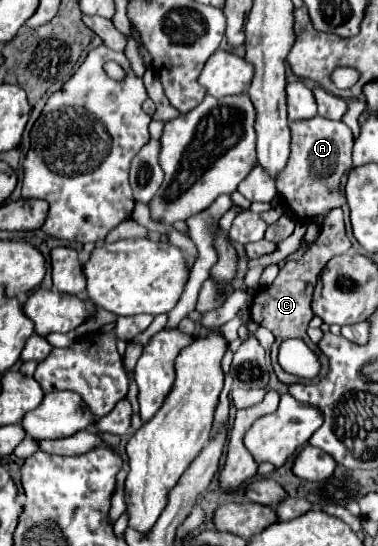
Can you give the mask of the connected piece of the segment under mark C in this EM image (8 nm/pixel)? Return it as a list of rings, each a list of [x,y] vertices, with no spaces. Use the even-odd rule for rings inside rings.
[[[332,209],[332,211],[328,211],[326,217],[324,217],[324,223],[322,223],[322,233],[320,233],[320,237],[310,245],[310,249],[308,249],[300,259],[288,261],[288,263],[280,269],[280,273],[278,273],[278,277],[274,279],[274,283],[260,287],[260,289],[254,293],[254,297],[252,297],[250,319],[252,319],[254,323],[258,323],[258,325],[270,329],[270,331],[274,333],[276,341],[274,341],[274,345],[272,345],[272,365],[274,365],[276,377],[278,377],[282,383],[286,383],[286,385],[292,385],[292,383],[298,382],[318,382],[320,379],[326,377],[329,372],[328,359],[321,353],[317,345],[311,341],[310,337],[306,335],[308,323],[310,323],[310,319],[314,317],[314,313],[312,313],[312,309],[310,309],[310,301],[312,301],[312,291],[314,291],[316,279],[318,279],[320,271],[324,269],[324,265],[326,265],[332,257],[346,253],[350,247],[352,247],[352,243],[350,243],[348,235],[346,235],[346,229],[344,229],[342,209]],[[288,337],[302,337],[310,349],[318,355],[322,365],[318,377],[312,380],[302,379],[288,375],[288,373],[284,373],[284,371],[280,369],[280,365],[276,363],[276,353],[278,353],[280,343],[282,343],[284,339],[288,339]]]

